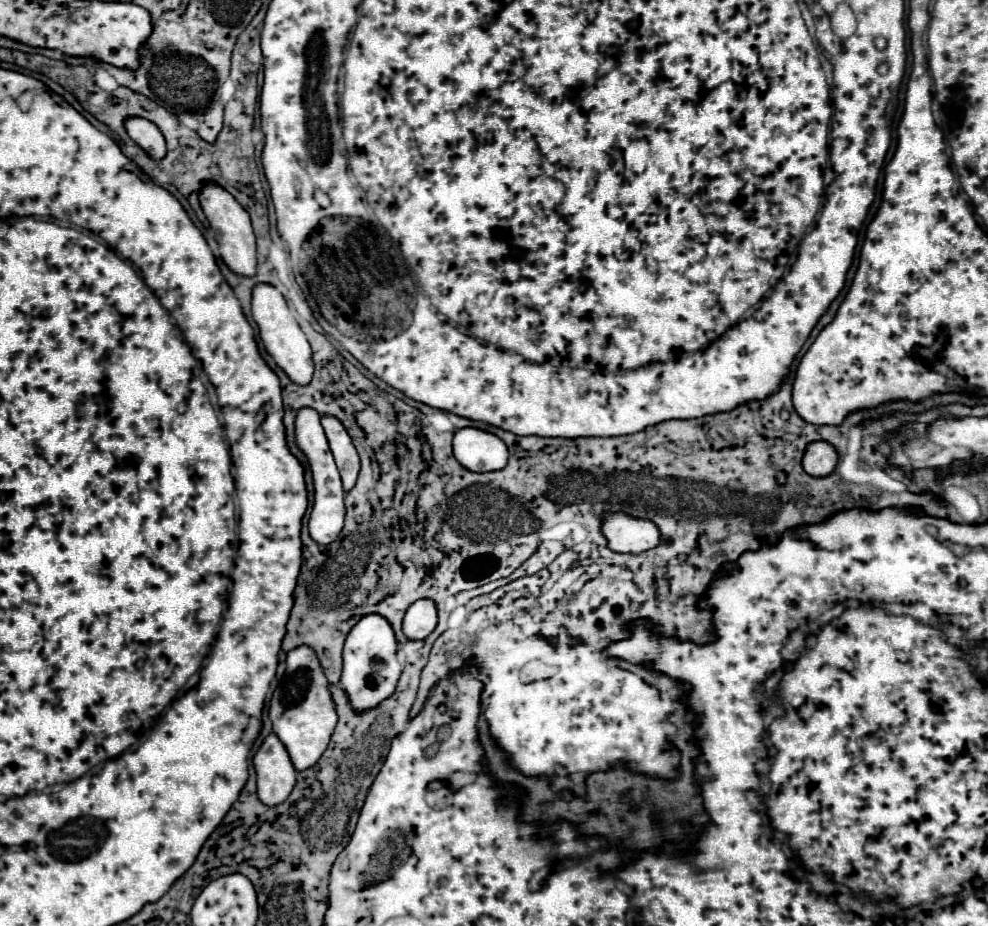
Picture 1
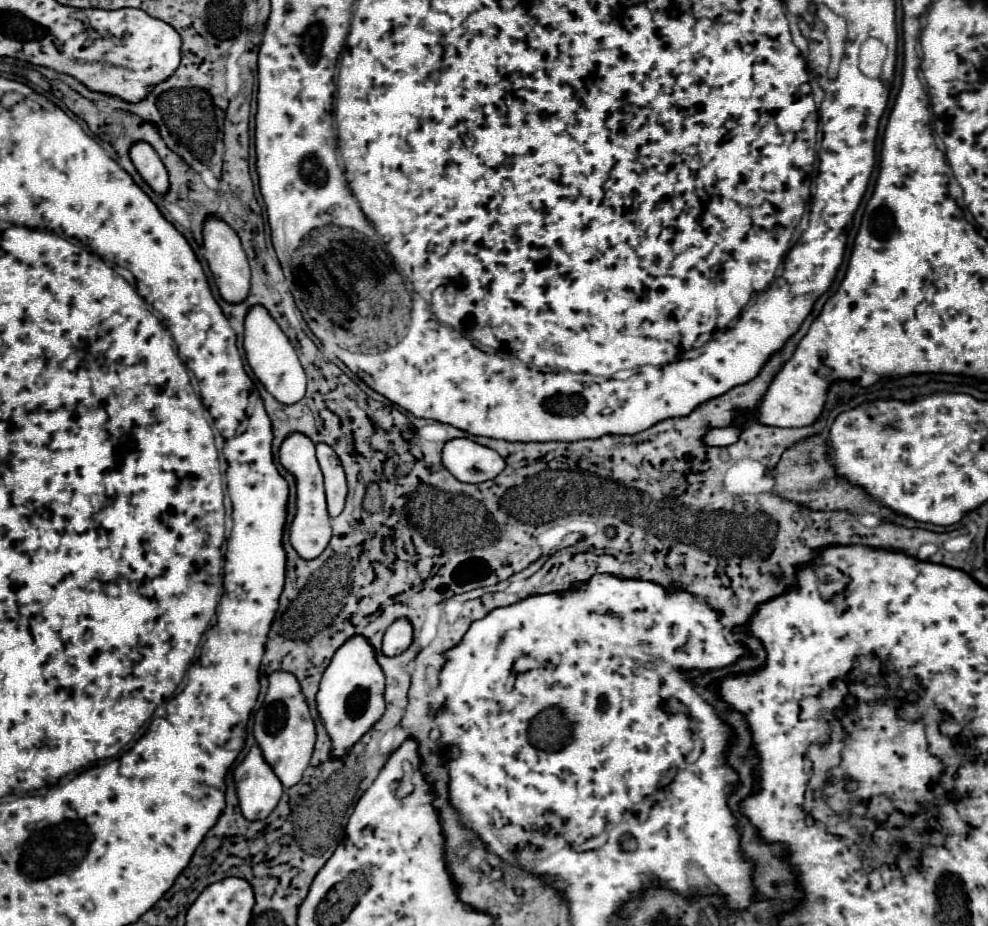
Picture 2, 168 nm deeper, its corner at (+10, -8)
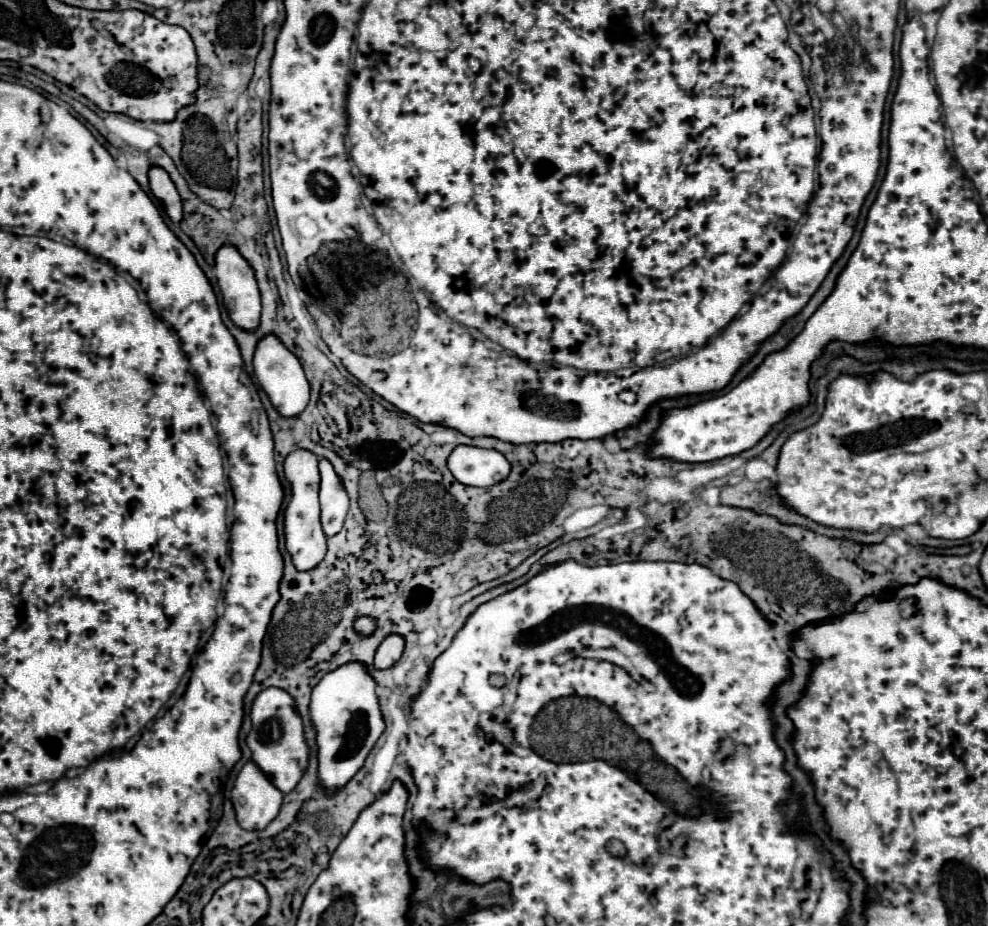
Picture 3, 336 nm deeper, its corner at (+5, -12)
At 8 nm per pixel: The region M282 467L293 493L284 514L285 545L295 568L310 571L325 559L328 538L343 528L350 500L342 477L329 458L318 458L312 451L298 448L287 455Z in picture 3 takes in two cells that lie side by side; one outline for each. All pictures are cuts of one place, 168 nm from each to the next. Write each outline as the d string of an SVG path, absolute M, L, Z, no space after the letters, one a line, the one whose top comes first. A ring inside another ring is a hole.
M302 448L295 449L285 458L284 477L291 485L291 502L285 509L285 545L292 557L293 565L299 571L310 571L317 567L328 551L328 538L321 526L321 505L319 490L321 485L321 474L319 472L320 458L312 451Z
M320 458L318 466L321 474L319 490L321 526L326 537L330 538L343 528L350 500L342 477L336 472L329 458Z

